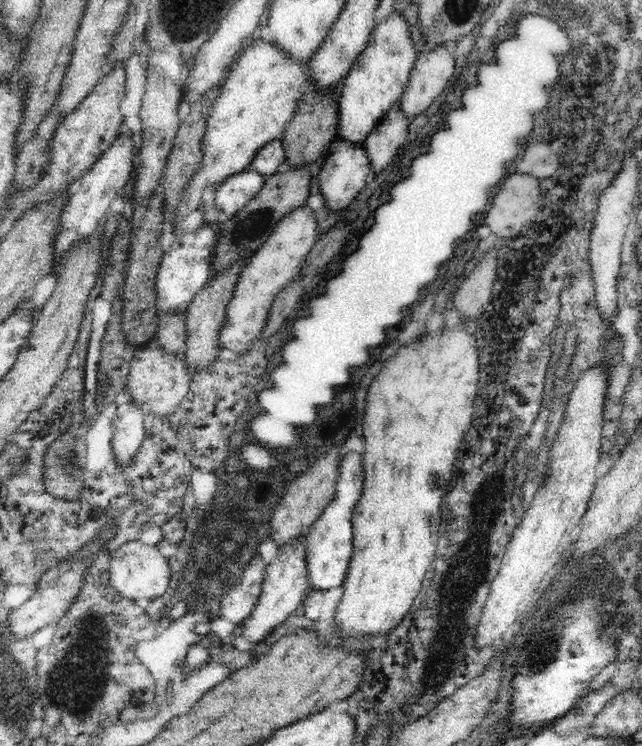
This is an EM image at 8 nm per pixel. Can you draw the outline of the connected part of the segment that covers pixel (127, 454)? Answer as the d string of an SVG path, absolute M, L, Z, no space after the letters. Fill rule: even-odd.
M131 399L119 403L112 420L113 437L111 447L118 466L130 466L132 458L142 446L146 438L144 429L144 413L140 404Z

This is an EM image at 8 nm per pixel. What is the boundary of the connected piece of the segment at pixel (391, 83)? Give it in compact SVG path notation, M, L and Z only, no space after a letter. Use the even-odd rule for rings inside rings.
M399 12L390 13L386 22L375 24L365 50L343 78L340 89L338 139L363 143L377 123L399 102L417 60L412 42L408 24Z

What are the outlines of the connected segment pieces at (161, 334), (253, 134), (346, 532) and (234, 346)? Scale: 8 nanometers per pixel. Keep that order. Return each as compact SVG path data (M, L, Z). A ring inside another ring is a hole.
M184 311L164 312L159 316L159 325L155 338L158 338L159 346L168 354L181 350L186 340L186 316Z
M254 38L239 54L223 81L222 92L215 98L207 118L200 166L188 180L180 202L176 204L176 230L180 222L200 206L202 188L206 182L218 188L225 178L250 168L255 154L271 140L283 138L286 125L300 102L302 88L308 77L306 67L294 62L284 50L278 50L272 42Z
M344 453L332 502L328 503L319 520L306 534L307 571L309 583L316 591L330 590L343 586L352 557L352 514L363 493L363 453Z
M307 205L291 210L276 224L268 240L247 260L242 269L217 339L221 349L246 353L248 343L261 335L276 295L288 282L299 276L303 262L319 235L316 216Z

